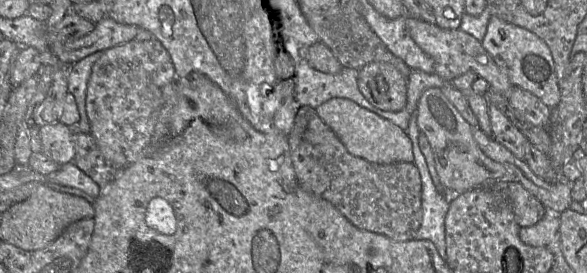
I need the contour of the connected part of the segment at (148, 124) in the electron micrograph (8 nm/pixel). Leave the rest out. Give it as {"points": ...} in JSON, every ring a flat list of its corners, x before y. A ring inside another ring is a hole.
{"points":[[156,38,107,49,94,63,86,91,86,113,90,134,111,165,125,168,147,150,163,105,162,88,175,79,172,59]]}

